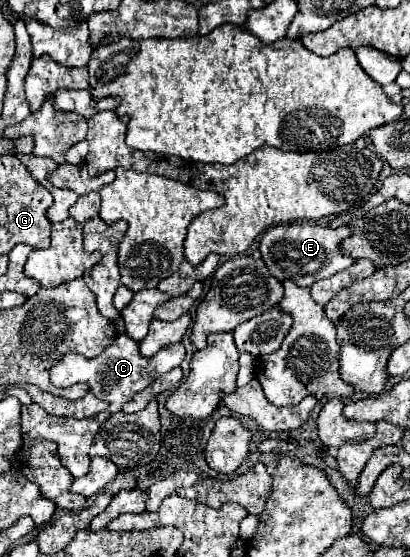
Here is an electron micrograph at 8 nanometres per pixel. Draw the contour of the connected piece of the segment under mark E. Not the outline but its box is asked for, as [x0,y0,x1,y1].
[260,223,354,287]

